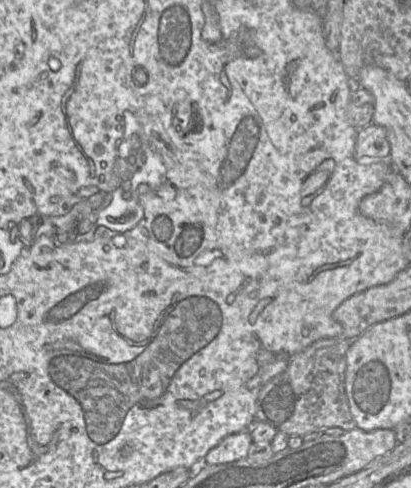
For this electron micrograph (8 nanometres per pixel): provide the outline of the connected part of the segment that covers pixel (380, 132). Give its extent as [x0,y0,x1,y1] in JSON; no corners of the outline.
[354,123,390,161]

